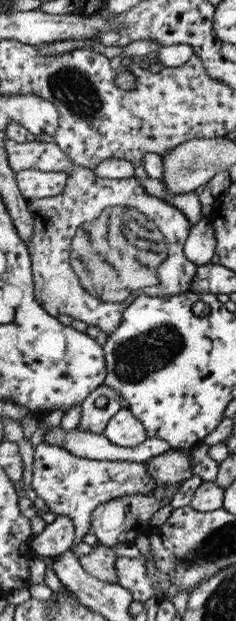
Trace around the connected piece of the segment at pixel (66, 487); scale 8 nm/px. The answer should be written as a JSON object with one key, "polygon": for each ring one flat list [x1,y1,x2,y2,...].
{"polygon":[[41,442,35,449,32,488,38,495,40,505,46,512,68,515,75,526,74,544,81,543,83,536,91,531,93,510,100,504,119,496,154,492,154,481,148,475,145,463,95,460,72,455,69,451]]}

